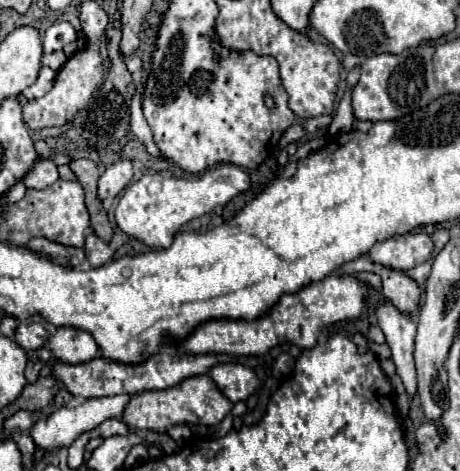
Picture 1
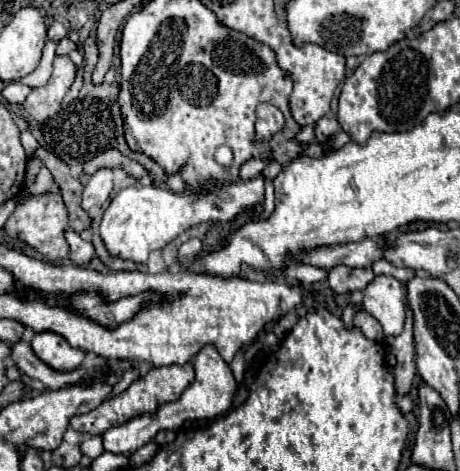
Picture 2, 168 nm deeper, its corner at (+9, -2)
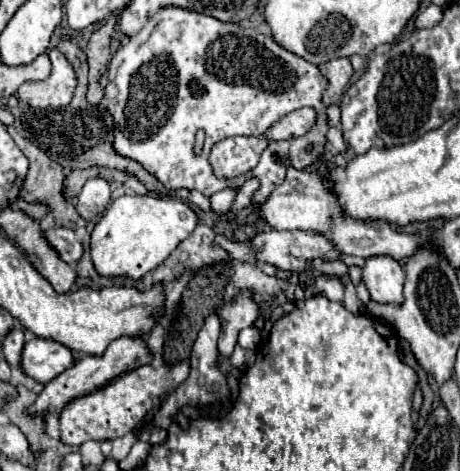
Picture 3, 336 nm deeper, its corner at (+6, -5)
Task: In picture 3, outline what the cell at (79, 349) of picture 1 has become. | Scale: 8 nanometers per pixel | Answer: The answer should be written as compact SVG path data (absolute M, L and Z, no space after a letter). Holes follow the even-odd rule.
M34 339L24 345L20 367L38 383L48 383L74 363L72 351L52 339Z

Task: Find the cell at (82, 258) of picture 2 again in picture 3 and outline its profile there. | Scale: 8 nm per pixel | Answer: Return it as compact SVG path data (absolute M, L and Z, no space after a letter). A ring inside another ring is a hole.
M52 227L44 231L46 241L54 251L58 251L58 257L66 263L76 263L82 257L82 245L76 241L74 231L66 227Z

